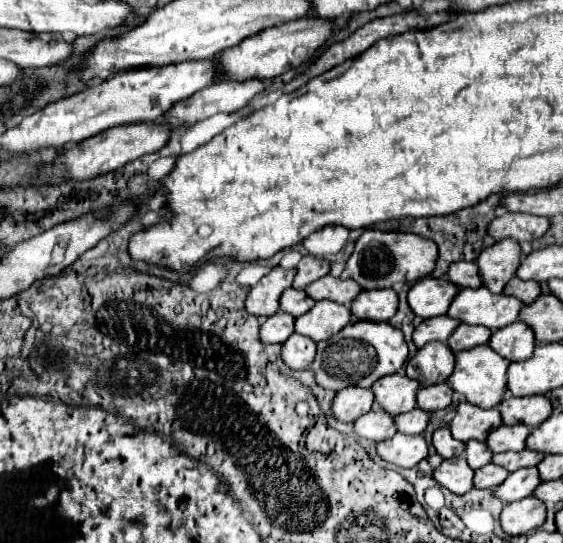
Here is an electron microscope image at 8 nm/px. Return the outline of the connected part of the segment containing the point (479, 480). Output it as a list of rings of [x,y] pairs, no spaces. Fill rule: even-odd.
[[[486,464],[484,468],[476,470],[474,476],[474,486],[476,488],[496,488],[500,486],[500,482],[504,482],[508,478],[508,470],[504,470],[502,466],[496,464]]]

